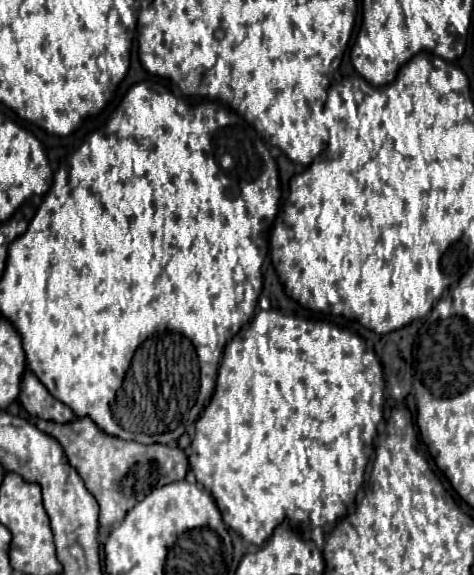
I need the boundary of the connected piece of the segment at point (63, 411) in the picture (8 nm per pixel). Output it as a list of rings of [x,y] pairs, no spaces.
[[[26,369],[26,373],[22,375],[18,401],[26,413],[46,421],[66,423],[76,417],[68,405],[50,395],[50,391],[38,381],[38,377],[34,377],[34,373],[30,373],[30,369]]]

